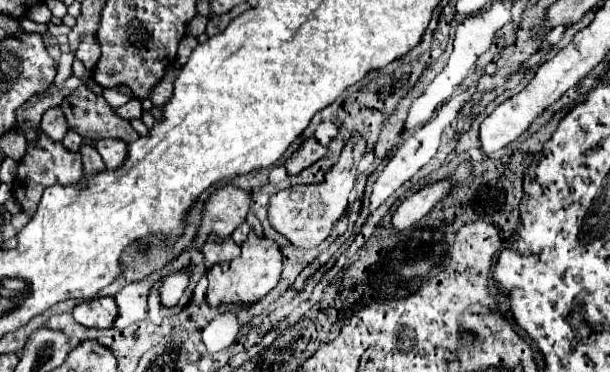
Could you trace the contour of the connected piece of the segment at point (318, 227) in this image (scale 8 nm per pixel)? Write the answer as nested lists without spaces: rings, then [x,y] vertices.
[[[356,131],[346,141],[338,163],[326,173],[324,183],[320,185],[294,185],[290,189],[278,191],[270,199],[268,217],[274,229],[278,229],[286,239],[290,239],[298,247],[318,247],[328,235],[338,217],[348,209],[350,195],[356,181],[356,167],[366,153],[366,139]]]

